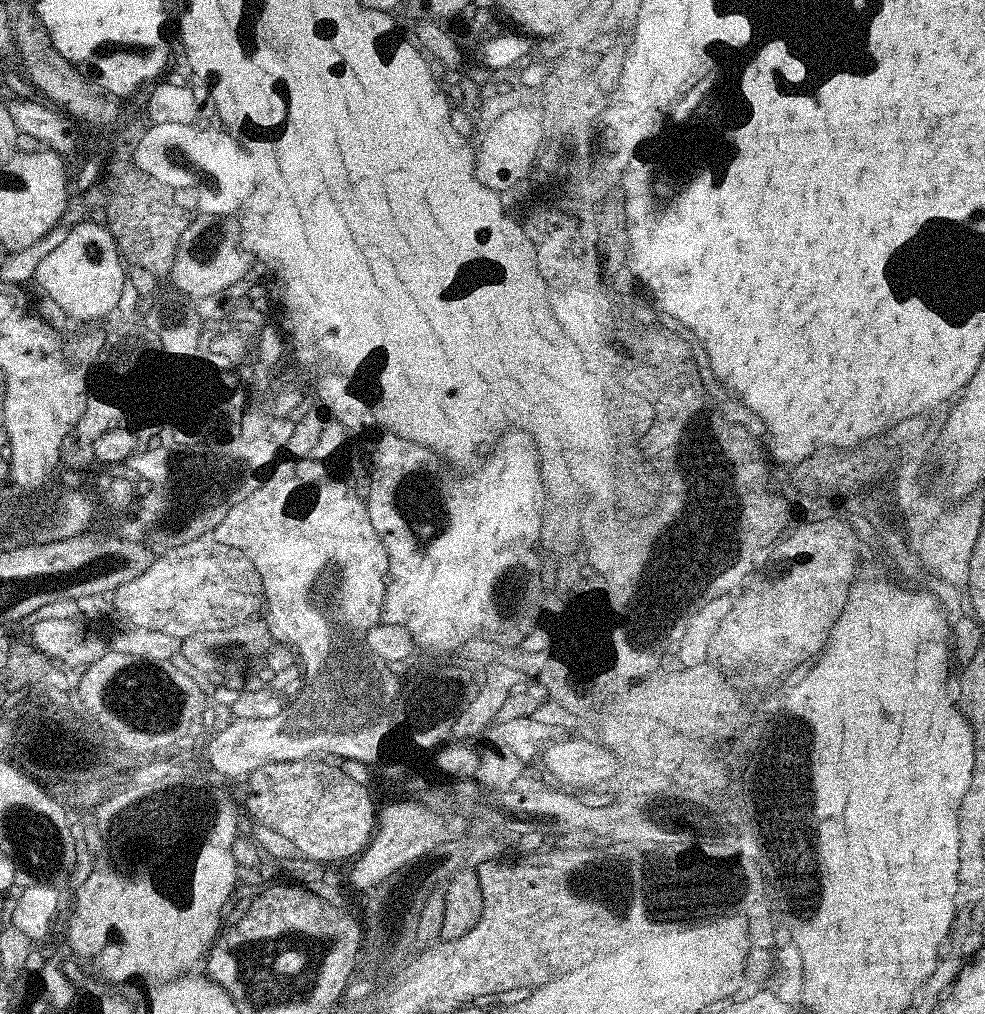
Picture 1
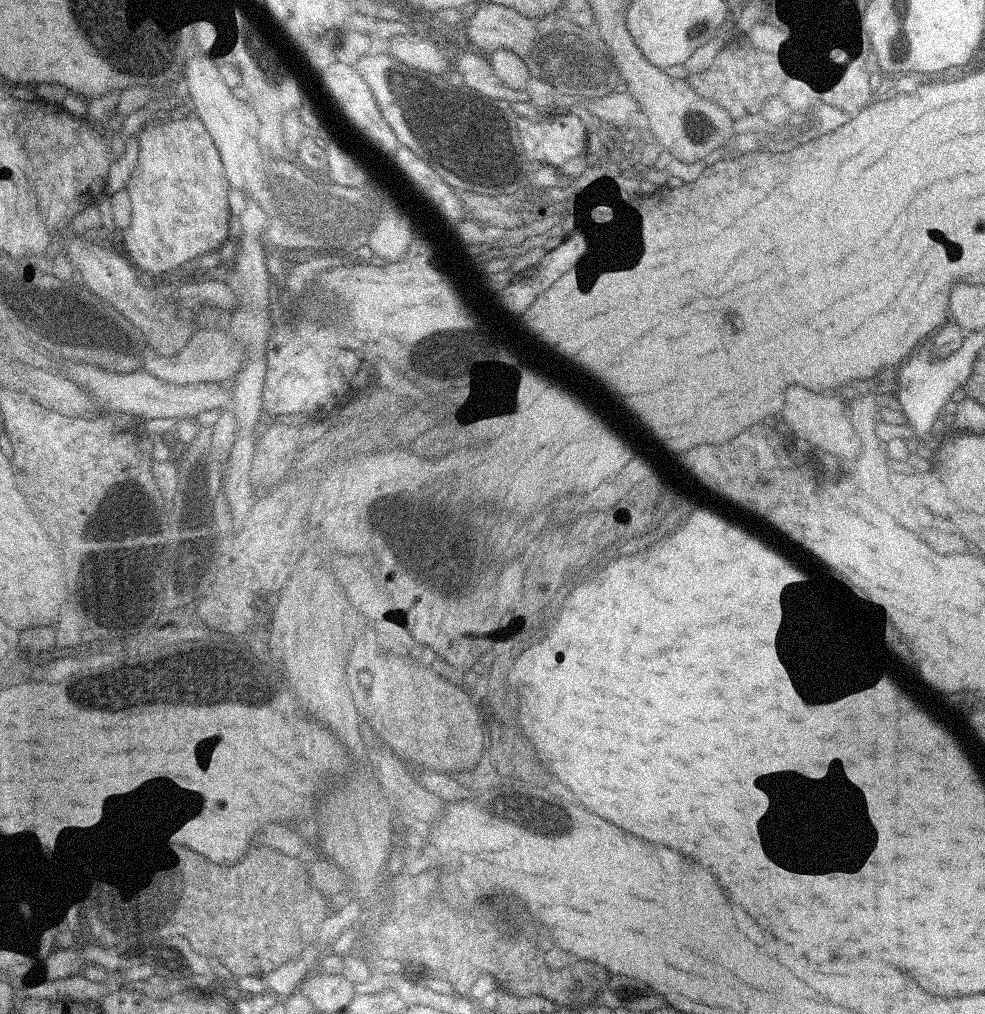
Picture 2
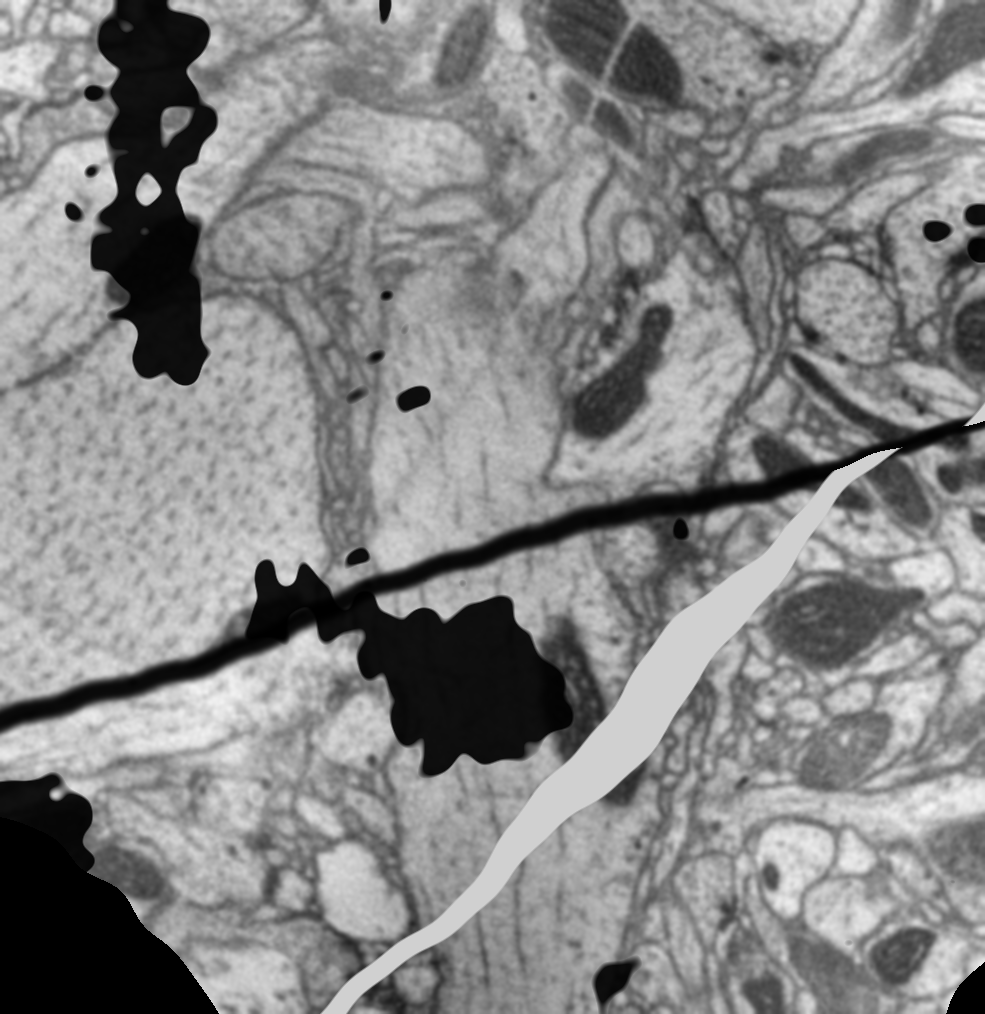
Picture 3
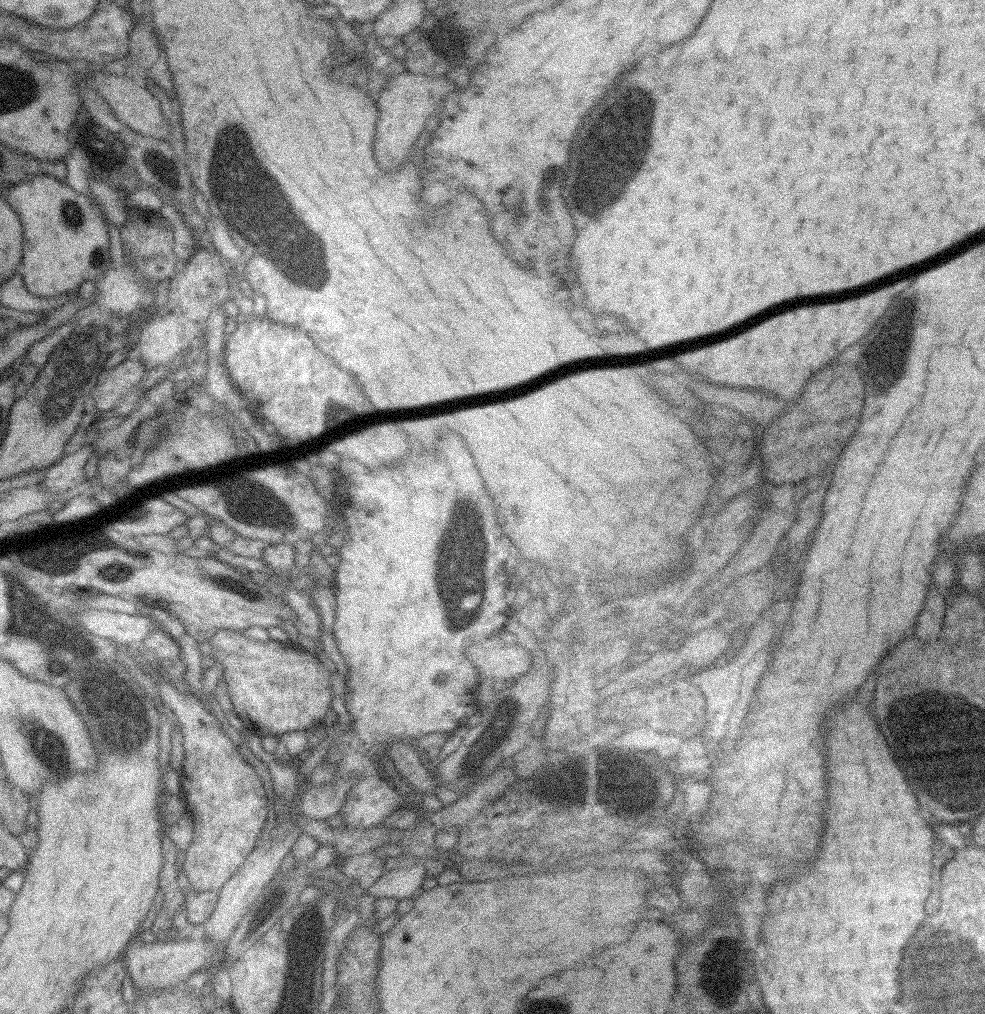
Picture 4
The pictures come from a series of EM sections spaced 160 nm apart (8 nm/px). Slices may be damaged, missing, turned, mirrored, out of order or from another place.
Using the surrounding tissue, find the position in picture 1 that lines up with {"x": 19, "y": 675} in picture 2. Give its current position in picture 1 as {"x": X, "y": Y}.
{"x": 785, "y": 979}

